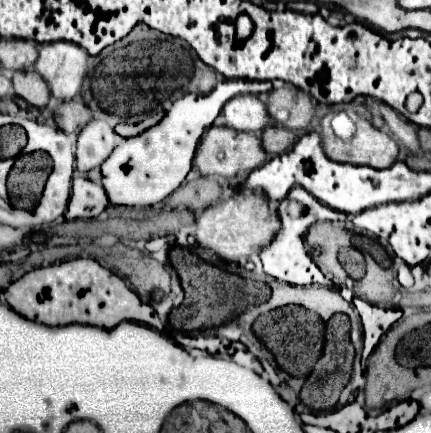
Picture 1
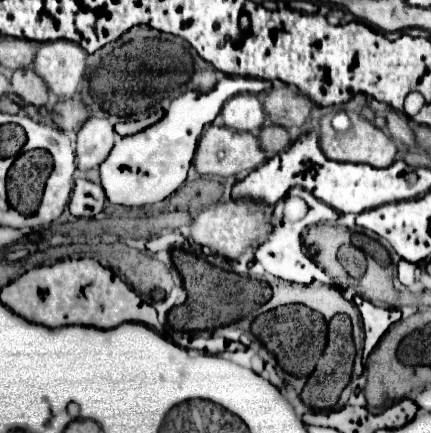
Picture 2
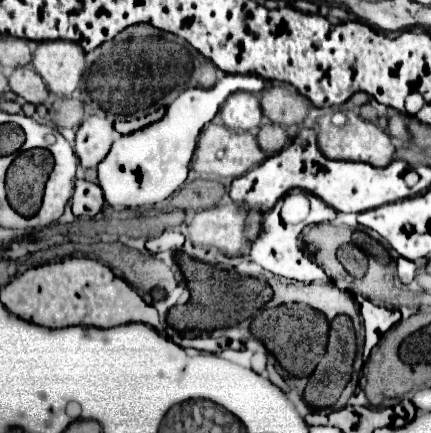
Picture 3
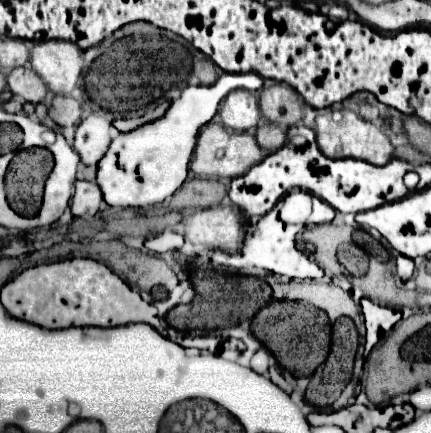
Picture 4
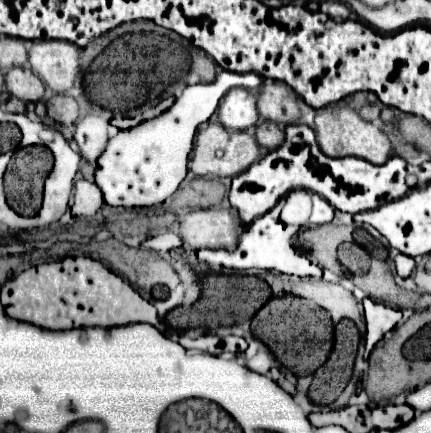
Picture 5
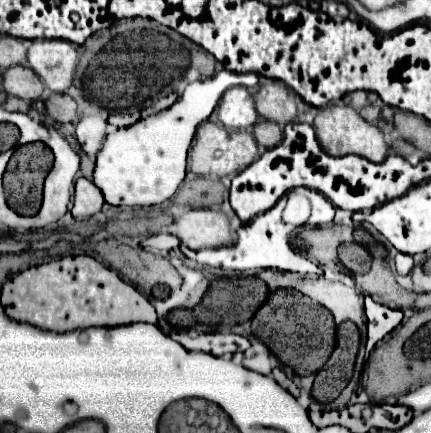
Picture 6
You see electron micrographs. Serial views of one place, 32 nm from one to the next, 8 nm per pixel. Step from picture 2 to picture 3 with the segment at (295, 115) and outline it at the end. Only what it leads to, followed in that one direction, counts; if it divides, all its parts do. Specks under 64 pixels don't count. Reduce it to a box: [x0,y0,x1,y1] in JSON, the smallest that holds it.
[262,82,310,126]

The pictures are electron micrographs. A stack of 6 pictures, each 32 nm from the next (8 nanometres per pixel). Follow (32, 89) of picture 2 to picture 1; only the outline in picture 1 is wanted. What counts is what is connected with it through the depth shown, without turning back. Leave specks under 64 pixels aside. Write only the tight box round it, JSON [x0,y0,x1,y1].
[12,68,50,108]

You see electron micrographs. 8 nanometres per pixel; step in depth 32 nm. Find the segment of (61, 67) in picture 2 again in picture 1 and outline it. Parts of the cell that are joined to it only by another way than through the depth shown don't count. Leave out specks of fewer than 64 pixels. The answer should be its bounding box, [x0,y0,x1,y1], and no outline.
[34,42,88,100]

